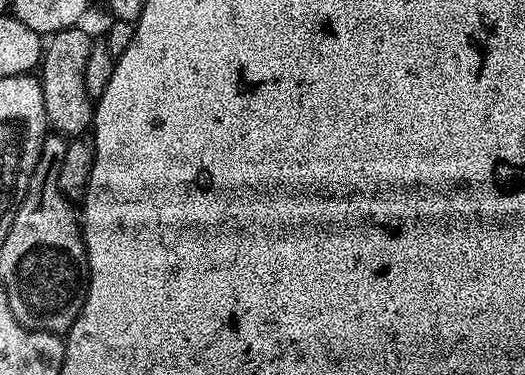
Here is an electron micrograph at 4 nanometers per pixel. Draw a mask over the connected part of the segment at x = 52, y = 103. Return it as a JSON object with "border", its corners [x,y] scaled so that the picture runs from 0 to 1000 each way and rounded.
{"border":[[[156,75],[110,80],[109,88],[97,91],[90,101],[80,131],[80,181],[72,195],[72,213],[84,245],[84,283],[91,309],[91,331],[109,357],[128,360],[131,368],[166,357],[179,333],[179,264],[164,243],[164,157],[171,157],[179,99],[177,91],[168,91]]]}

